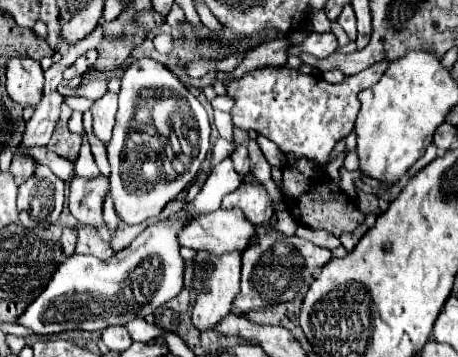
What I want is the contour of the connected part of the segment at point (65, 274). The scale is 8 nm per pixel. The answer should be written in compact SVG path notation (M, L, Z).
M225 159L211 171L199 195L187 203L179 215L151 223L127 249L115 253L111 259L101 261L91 255L67 257L45 291L19 317L19 323L33 329L37 335L53 335L71 329L101 331L107 325L125 325L133 317L155 313L183 289L183 259L179 255L177 231L187 219L219 209L221 199L235 191L241 185L241 179L243 177L233 169L231 159Z

